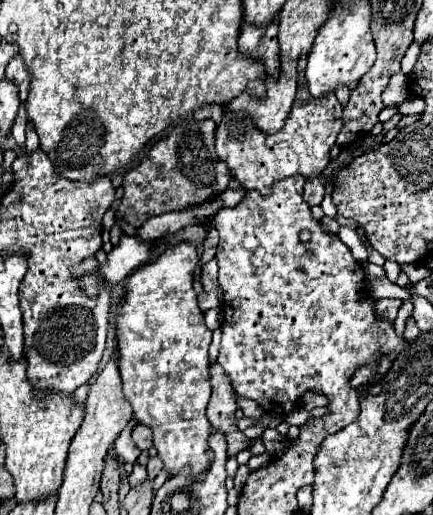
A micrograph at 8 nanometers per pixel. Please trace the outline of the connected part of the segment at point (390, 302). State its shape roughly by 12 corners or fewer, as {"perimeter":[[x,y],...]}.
{"perimeter":[[379,299],[377,315],[395,319],[401,307],[399,299]]}

